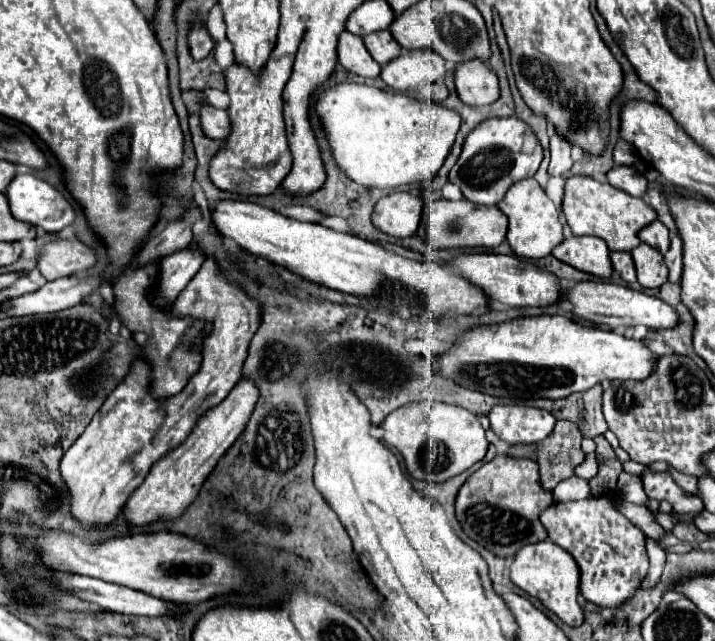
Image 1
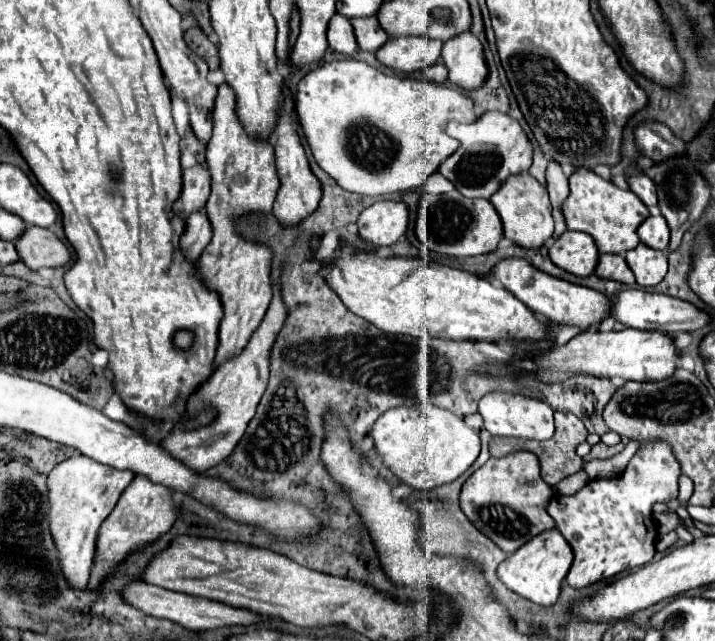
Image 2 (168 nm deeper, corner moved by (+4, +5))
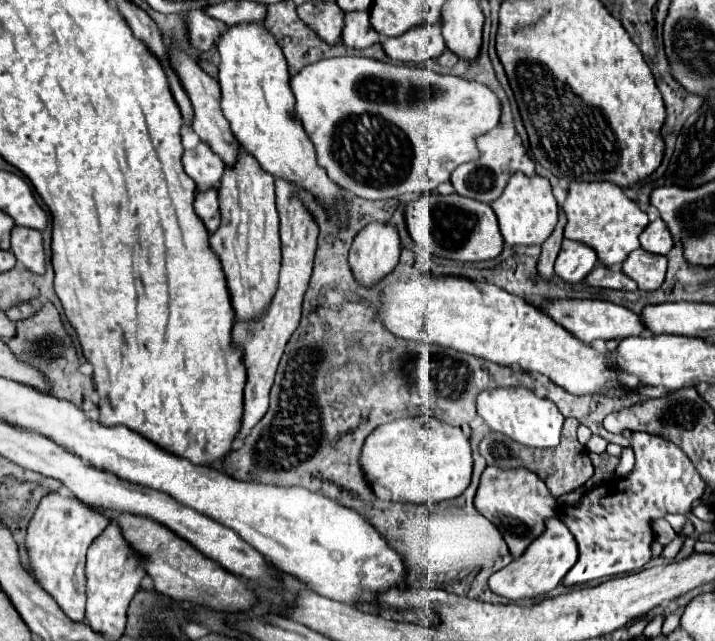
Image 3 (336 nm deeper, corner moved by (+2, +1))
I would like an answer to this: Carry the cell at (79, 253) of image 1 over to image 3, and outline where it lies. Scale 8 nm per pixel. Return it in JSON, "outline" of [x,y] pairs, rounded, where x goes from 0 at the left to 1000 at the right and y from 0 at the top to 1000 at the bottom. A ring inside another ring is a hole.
{"outline":[[[20,354],[17,357],[17,385],[14,385],[14,392],[45,426],[53,426],[53,429],[62,426],[62,420],[64,420],[64,398],[62,398],[62,379],[59,379],[56,360]]]}

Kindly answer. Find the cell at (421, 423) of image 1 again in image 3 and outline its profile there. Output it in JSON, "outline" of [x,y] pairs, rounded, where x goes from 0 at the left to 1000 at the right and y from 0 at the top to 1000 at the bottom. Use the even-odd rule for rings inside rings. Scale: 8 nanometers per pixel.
{"outline":[[[562,651],[526,666],[509,688],[506,735],[515,750],[526,750],[559,785],[615,785],[649,769],[660,741],[657,685],[643,666],[627,663],[610,651]]]}

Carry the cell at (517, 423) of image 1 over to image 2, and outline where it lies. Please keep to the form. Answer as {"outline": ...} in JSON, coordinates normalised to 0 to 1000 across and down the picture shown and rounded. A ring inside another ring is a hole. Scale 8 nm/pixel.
{"outline":[[[691,610],[691,613],[680,613],[680,619],[674,619],[669,644],[677,654],[677,666],[697,682],[730,682],[730,685],[769,685],[775,679],[775,641],[766,629],[752,626],[752,622],[741,622],[727,615],[702,613],[702,610]]]}

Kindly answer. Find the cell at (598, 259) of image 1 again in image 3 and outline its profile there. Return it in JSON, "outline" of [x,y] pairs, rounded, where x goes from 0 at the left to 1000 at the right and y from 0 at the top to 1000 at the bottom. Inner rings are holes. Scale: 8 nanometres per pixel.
{"outline":[[[789,373],[775,420],[778,429],[792,441],[811,441],[831,420],[834,407],[836,407],[834,392],[825,382],[814,376]]]}

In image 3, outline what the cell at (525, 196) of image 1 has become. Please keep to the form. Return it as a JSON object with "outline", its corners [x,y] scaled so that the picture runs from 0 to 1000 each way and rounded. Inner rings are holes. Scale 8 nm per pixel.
{"outline":[[[719,270],[702,307],[685,320],[697,339],[699,363],[708,382],[758,382],[780,345],[780,323],[772,304],[772,292],[766,279],[755,273],[738,276],[733,270]]]}

